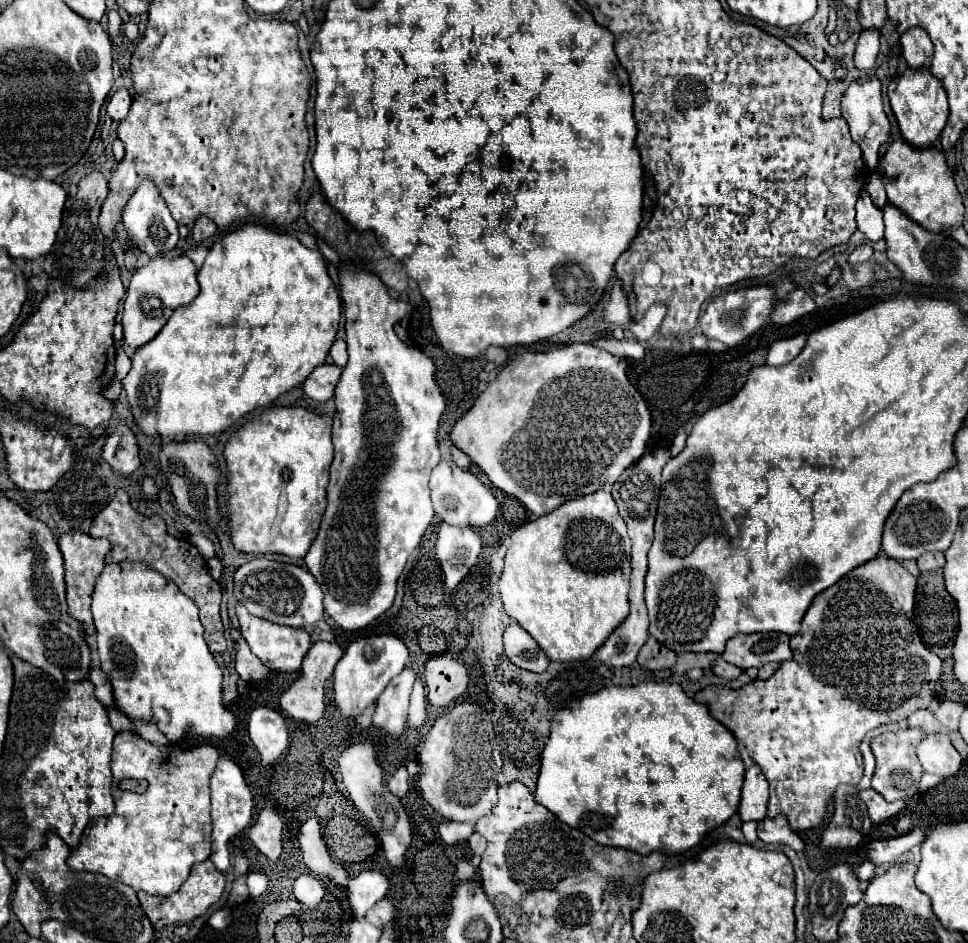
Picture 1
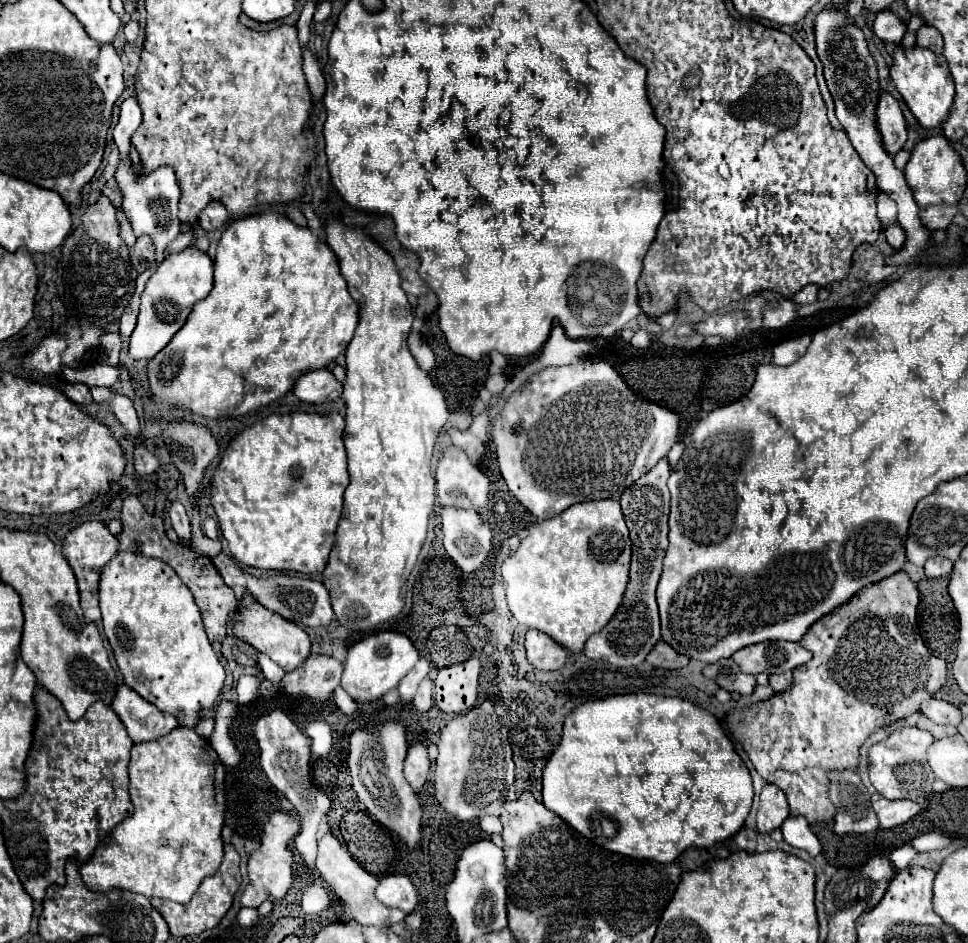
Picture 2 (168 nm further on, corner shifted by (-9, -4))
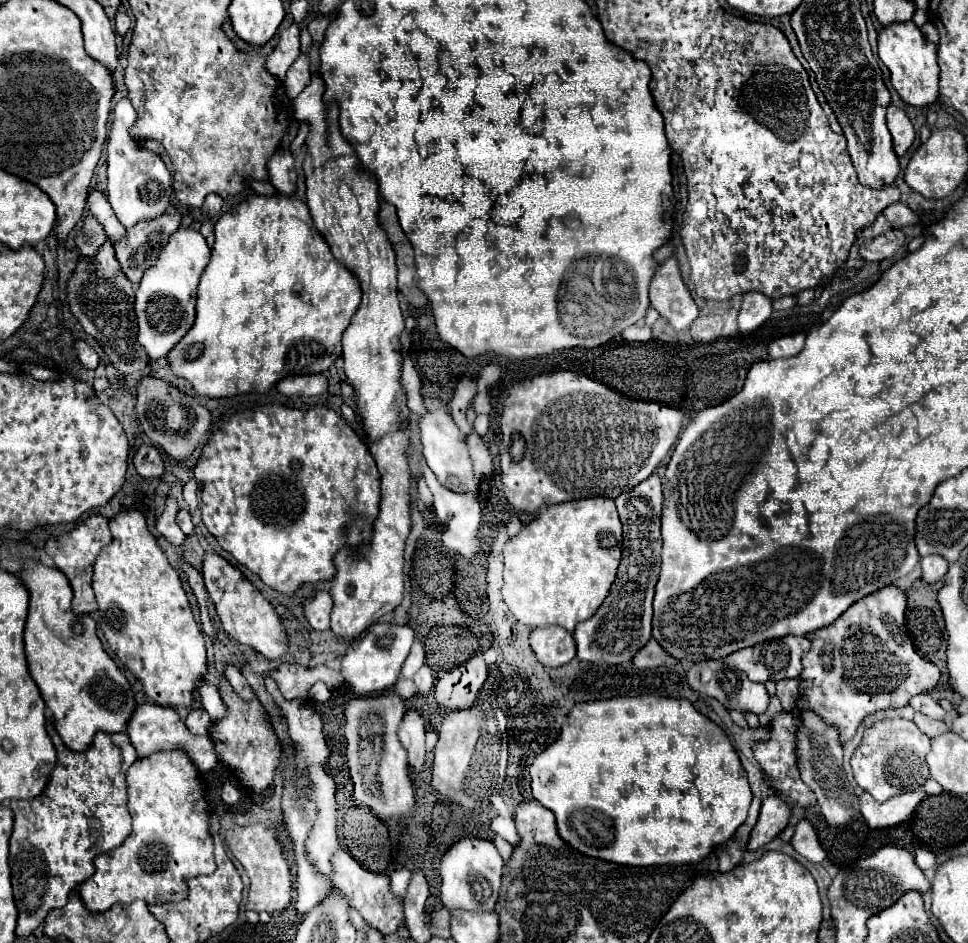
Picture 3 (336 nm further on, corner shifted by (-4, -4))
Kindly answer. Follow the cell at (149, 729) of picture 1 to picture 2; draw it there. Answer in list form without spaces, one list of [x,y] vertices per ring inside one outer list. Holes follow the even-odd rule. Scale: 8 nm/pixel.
[[[128,686],[118,688],[112,702],[112,710],[118,714],[118,718],[126,726],[134,744],[156,740],[180,726],[176,716],[160,712],[158,708],[154,708],[154,704],[138,696]]]

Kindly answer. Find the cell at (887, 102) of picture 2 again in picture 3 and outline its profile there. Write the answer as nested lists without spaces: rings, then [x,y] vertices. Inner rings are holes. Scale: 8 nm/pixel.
[[[889,106],[887,108],[887,128],[893,136],[893,150],[897,156],[903,156],[909,146],[913,144],[915,140],[915,130],[913,130],[913,124],[911,120],[907,118],[907,114],[897,108],[897,106]]]

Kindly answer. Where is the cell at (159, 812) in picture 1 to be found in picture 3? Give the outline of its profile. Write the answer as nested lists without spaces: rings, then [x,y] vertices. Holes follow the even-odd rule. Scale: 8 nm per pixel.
[[[183,748],[159,750],[153,756],[139,758],[127,772],[127,792],[133,832],[121,846],[99,854],[95,874],[79,886],[83,904],[93,912],[105,912],[117,902],[129,904],[133,900],[145,900],[147,904],[181,902],[191,878],[215,870],[205,784]]]

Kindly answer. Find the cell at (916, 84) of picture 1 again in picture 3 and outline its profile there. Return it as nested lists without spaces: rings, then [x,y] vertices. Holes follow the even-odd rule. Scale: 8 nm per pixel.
[[[891,24],[879,34],[879,58],[891,72],[891,84],[903,102],[923,108],[937,100],[939,96],[939,64],[937,64],[937,46],[929,44],[919,28],[909,24]]]

